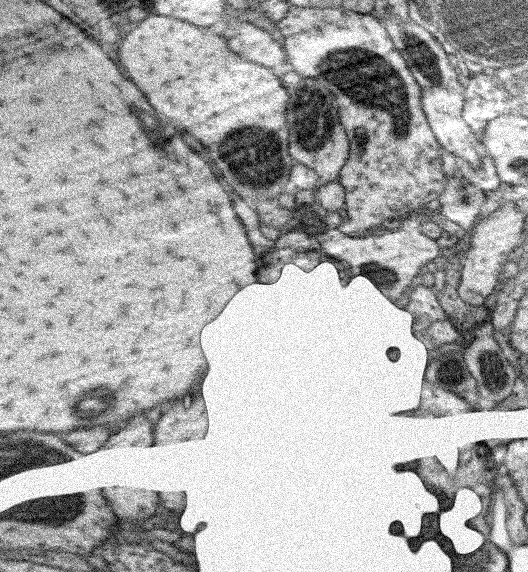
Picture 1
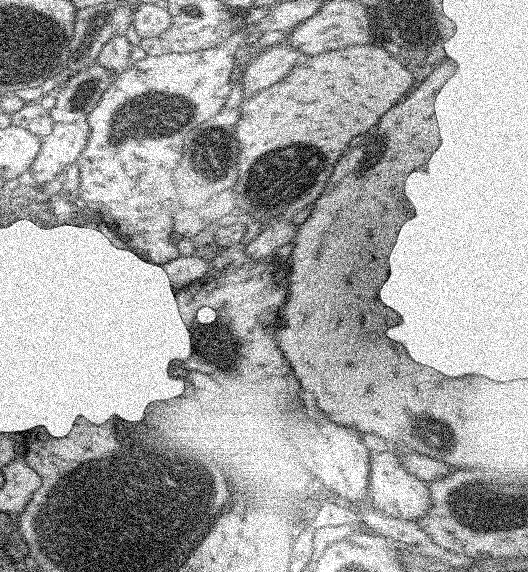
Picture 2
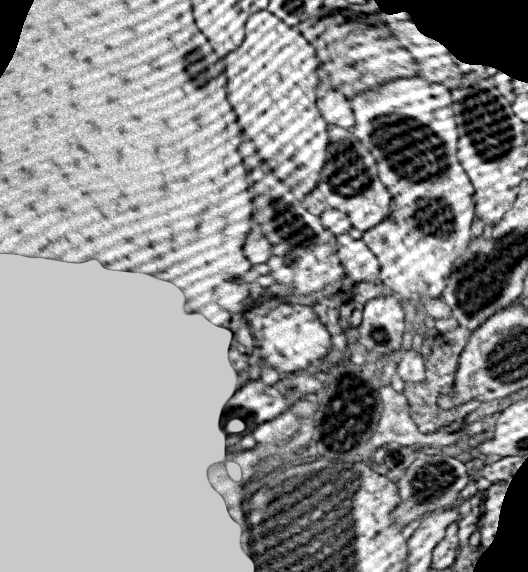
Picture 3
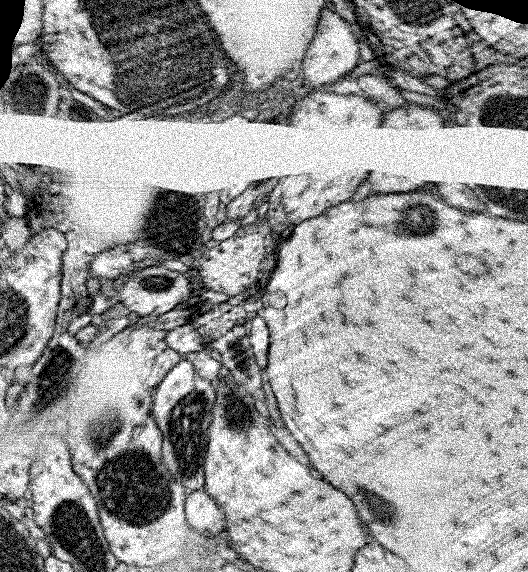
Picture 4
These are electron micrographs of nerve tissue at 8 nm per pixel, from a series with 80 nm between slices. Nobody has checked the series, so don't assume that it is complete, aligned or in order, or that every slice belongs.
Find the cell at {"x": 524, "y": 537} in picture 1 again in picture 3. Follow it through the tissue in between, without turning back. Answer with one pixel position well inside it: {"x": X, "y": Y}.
{"x": 432, "y": 530}

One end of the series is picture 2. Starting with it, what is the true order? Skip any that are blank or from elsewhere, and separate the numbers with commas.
2, 1, 4, 3

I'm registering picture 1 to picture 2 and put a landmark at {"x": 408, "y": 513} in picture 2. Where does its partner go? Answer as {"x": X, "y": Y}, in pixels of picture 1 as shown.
{"x": 118, "y": 524}

